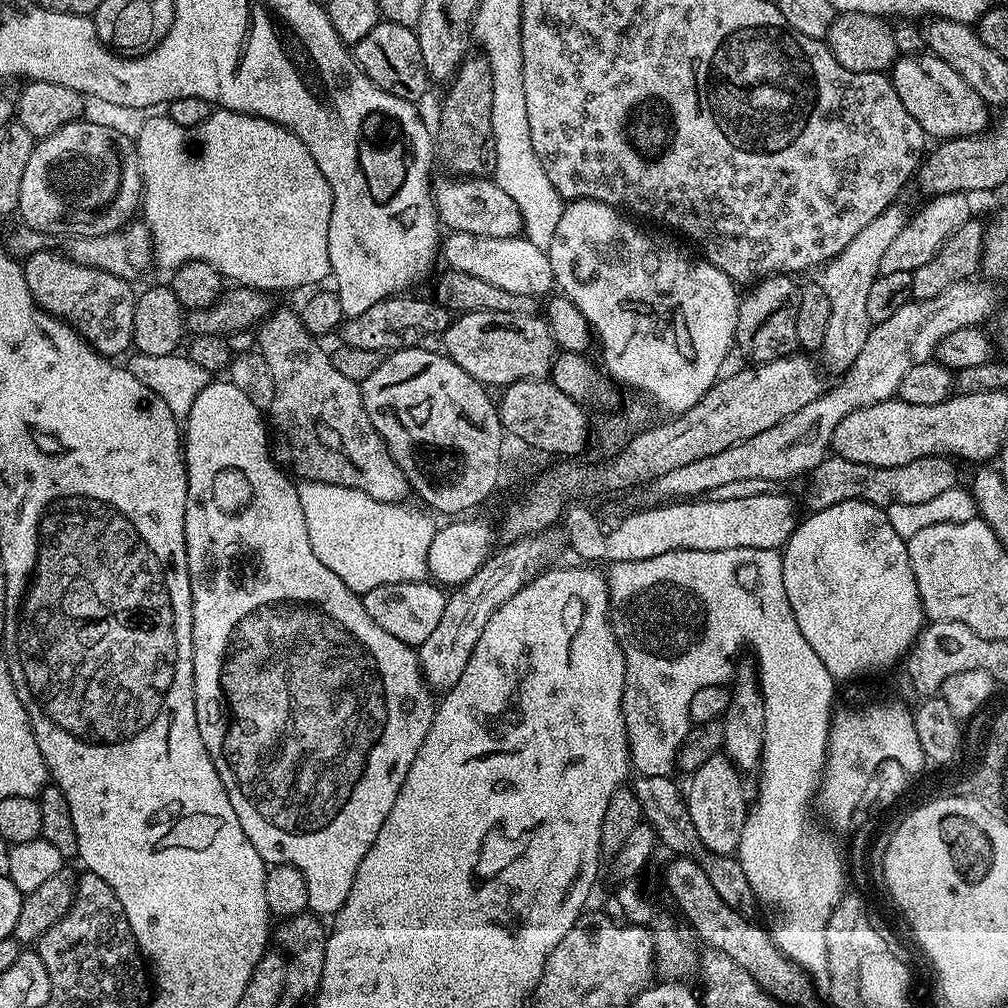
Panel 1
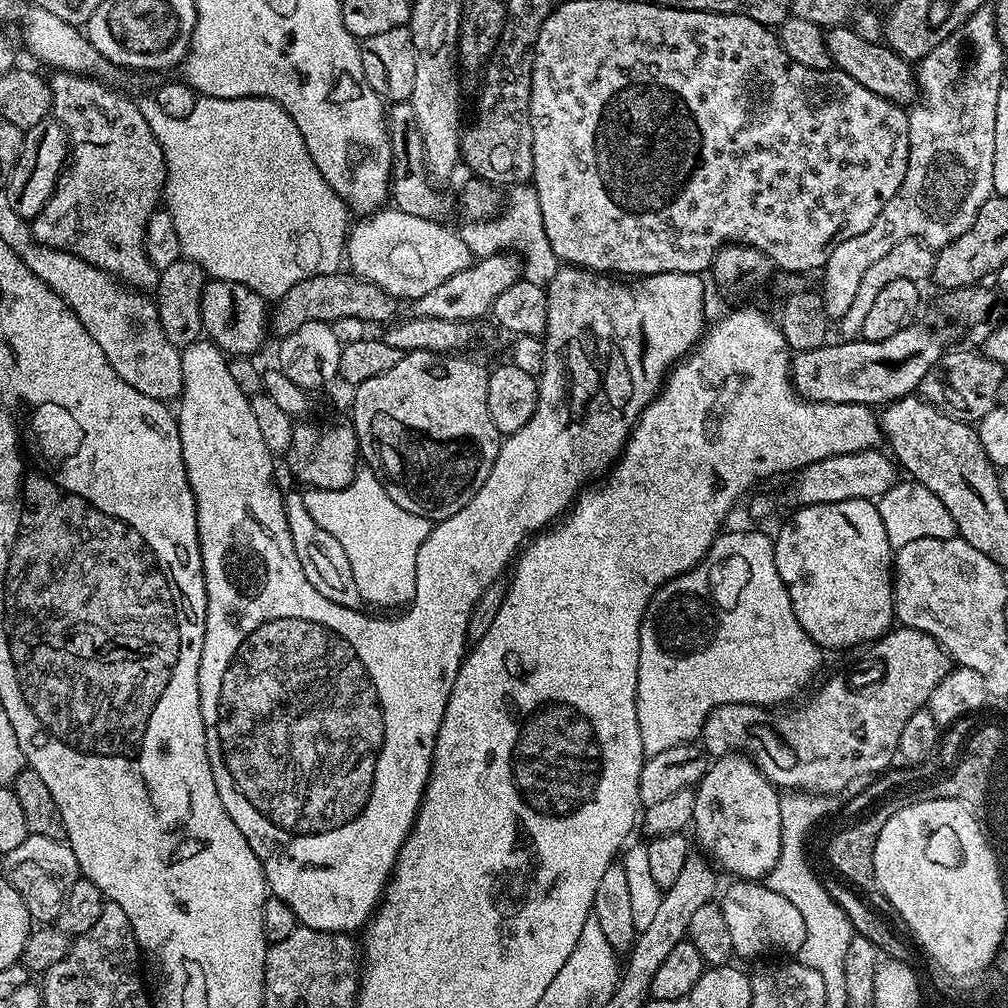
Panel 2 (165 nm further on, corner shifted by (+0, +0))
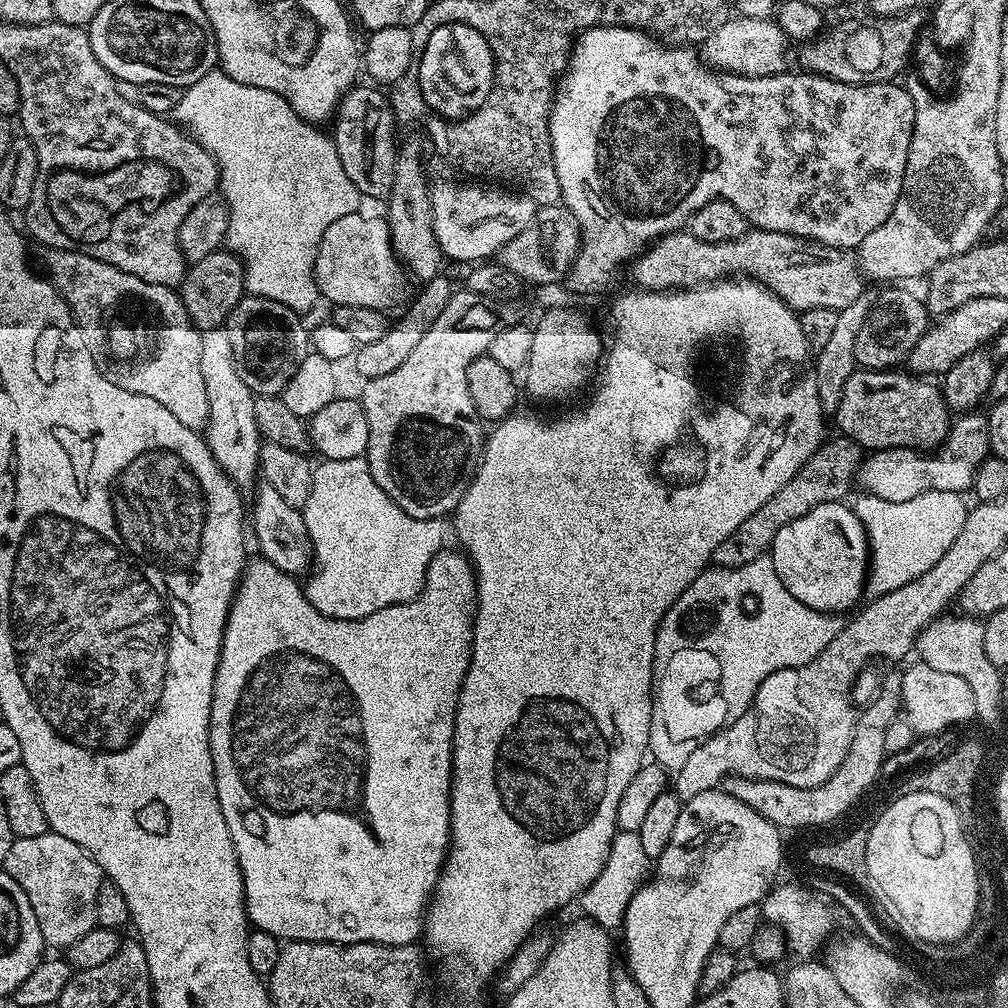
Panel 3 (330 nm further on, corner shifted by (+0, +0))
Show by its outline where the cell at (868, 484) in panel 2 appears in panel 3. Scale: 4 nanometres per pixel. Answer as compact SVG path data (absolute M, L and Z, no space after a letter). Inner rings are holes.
M973 410L967 414L960 414L951 421L948 437L935 450L921 450L919 448L882 448L865 455L856 472L855 483L861 493L878 498L886 498L886 502L910 502L910 498L918 498L927 492L959 492L967 493L973 487L973 480L979 466L990 455L988 446L988 418L987 415Z

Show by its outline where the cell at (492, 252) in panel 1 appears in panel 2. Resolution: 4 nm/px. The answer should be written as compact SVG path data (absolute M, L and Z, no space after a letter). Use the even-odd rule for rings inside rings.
M395 206L357 220L360 221L348 229L347 267L360 279L386 290L386 294L396 297L397 301L422 298L422 294L430 294L430 290L446 282L446 278L454 278L458 270L466 270L474 263L463 235L443 228L440 220L414 218L414 214L406 214Z

